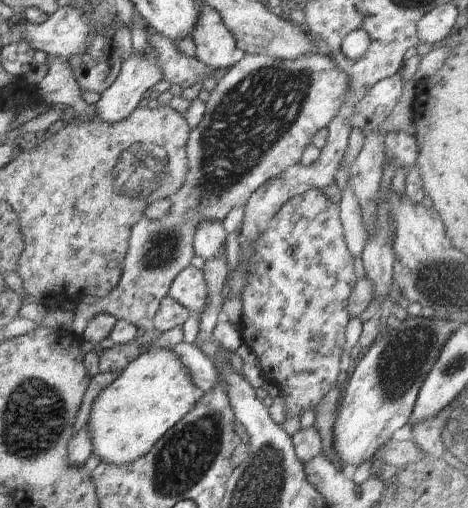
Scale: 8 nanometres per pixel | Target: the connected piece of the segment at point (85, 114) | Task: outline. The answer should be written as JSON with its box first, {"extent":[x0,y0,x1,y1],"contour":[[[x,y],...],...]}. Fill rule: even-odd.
{"extent":[38,57,96,121],"contour":[[[56,57],[52,63],[49,64],[49,69],[43,80],[38,85],[38,92],[43,96],[46,104],[65,104],[67,107],[72,106],[77,113],[76,119],[84,121],[91,119],[96,115],[96,105],[87,104],[80,96],[79,84],[74,78],[71,66],[62,57]]]}

